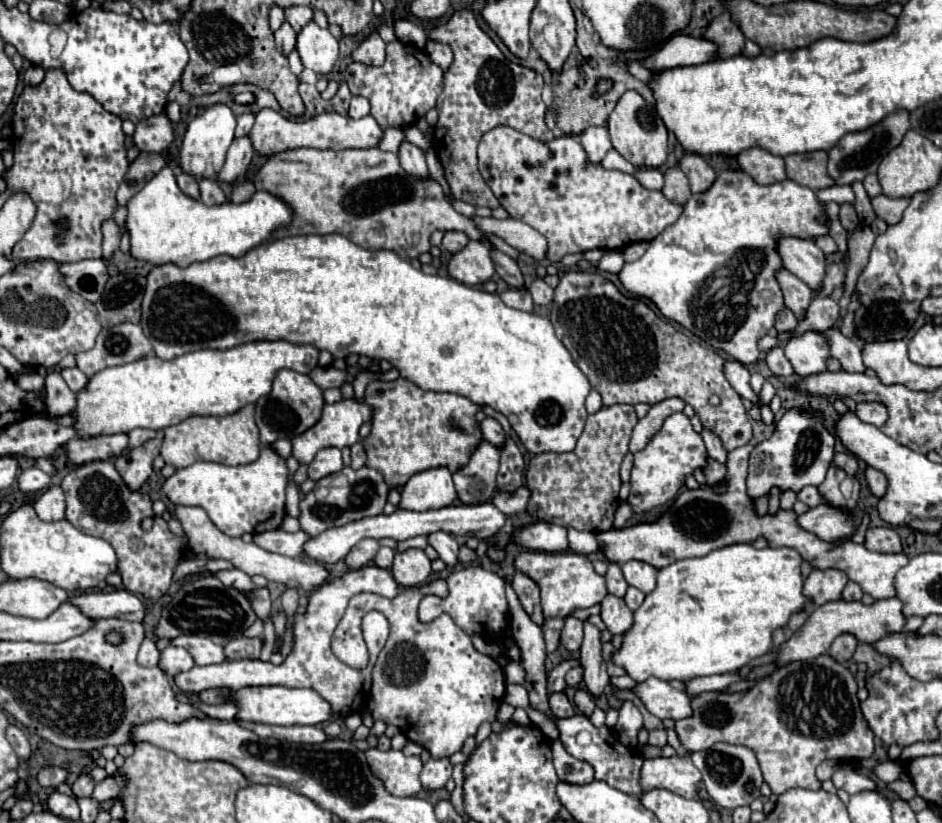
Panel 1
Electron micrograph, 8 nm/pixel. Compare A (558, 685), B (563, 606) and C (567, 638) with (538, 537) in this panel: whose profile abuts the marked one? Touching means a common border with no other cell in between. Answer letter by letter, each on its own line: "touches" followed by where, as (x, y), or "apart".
A: apart
B: touches (544, 551)
C: apart

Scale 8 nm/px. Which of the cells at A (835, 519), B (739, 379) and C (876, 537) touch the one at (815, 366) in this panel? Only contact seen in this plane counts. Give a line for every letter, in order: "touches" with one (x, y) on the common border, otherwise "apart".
A: apart
B: apart
C: apart

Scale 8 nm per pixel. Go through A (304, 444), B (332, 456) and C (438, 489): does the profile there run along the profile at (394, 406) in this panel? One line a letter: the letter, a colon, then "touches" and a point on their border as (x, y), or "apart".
A: touches (370, 407)
B: apart
C: touches (428, 469)

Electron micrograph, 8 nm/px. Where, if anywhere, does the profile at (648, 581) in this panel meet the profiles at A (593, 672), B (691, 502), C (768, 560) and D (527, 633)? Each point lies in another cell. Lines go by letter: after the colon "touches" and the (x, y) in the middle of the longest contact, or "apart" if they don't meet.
A: apart
B: touches (641, 561)
C: touches (655, 584)
D: apart

